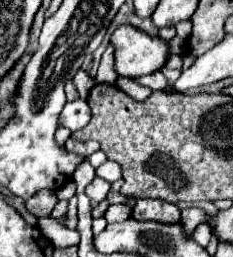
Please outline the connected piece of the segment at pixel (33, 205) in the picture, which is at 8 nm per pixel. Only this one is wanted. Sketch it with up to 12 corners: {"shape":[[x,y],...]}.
{"shape":[[40,190],[26,200],[26,210],[38,218],[50,215],[58,198]]}

